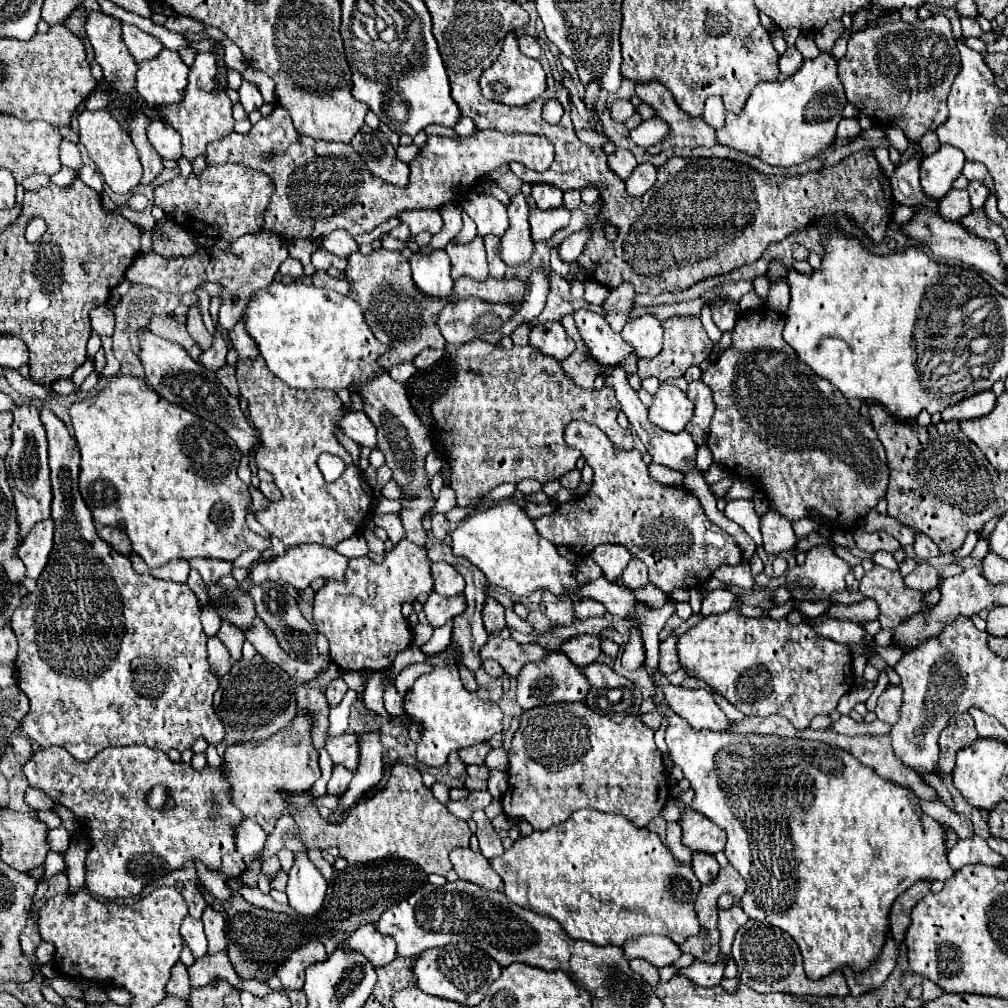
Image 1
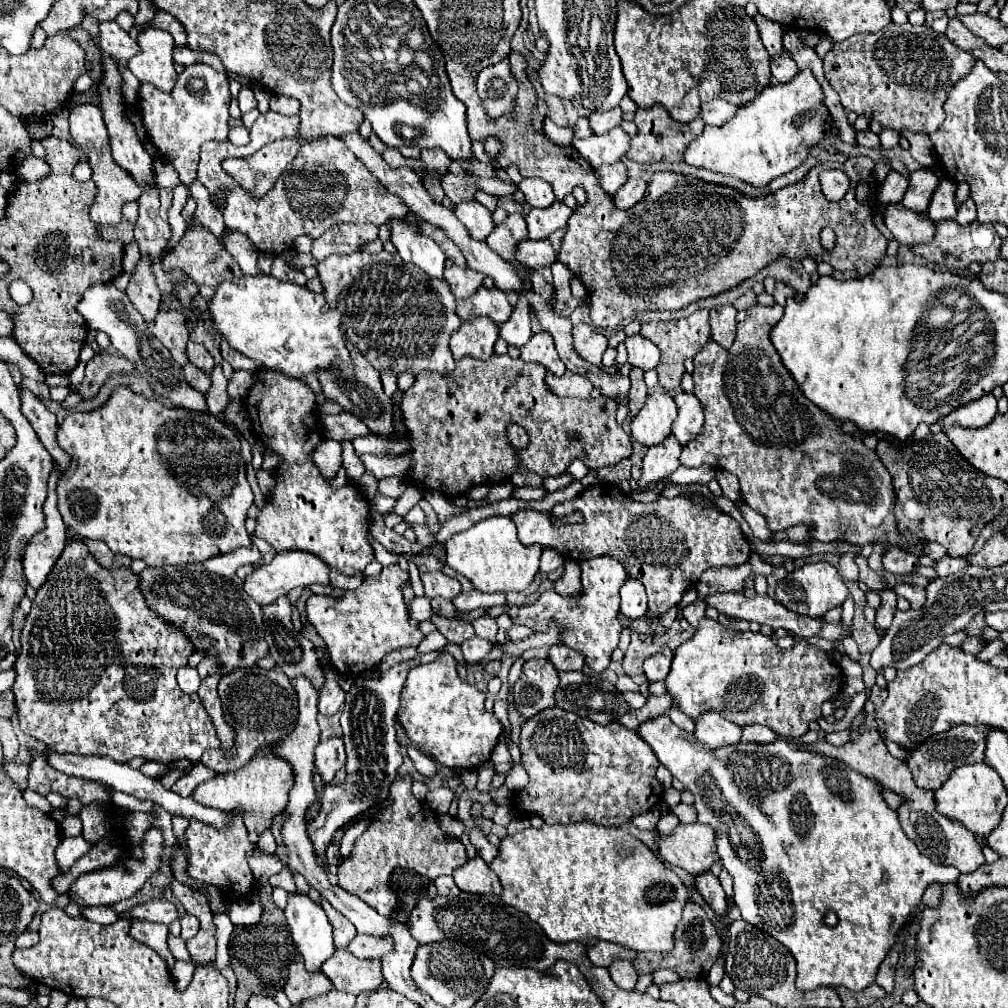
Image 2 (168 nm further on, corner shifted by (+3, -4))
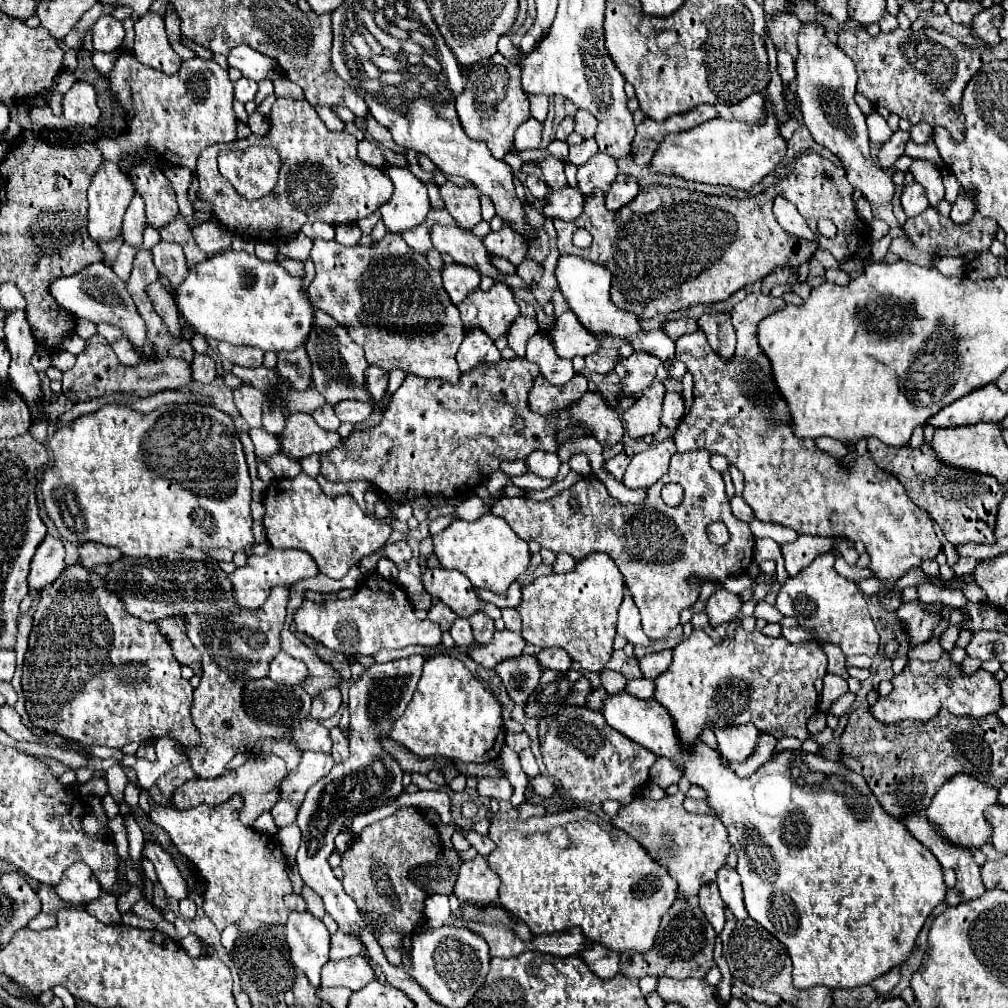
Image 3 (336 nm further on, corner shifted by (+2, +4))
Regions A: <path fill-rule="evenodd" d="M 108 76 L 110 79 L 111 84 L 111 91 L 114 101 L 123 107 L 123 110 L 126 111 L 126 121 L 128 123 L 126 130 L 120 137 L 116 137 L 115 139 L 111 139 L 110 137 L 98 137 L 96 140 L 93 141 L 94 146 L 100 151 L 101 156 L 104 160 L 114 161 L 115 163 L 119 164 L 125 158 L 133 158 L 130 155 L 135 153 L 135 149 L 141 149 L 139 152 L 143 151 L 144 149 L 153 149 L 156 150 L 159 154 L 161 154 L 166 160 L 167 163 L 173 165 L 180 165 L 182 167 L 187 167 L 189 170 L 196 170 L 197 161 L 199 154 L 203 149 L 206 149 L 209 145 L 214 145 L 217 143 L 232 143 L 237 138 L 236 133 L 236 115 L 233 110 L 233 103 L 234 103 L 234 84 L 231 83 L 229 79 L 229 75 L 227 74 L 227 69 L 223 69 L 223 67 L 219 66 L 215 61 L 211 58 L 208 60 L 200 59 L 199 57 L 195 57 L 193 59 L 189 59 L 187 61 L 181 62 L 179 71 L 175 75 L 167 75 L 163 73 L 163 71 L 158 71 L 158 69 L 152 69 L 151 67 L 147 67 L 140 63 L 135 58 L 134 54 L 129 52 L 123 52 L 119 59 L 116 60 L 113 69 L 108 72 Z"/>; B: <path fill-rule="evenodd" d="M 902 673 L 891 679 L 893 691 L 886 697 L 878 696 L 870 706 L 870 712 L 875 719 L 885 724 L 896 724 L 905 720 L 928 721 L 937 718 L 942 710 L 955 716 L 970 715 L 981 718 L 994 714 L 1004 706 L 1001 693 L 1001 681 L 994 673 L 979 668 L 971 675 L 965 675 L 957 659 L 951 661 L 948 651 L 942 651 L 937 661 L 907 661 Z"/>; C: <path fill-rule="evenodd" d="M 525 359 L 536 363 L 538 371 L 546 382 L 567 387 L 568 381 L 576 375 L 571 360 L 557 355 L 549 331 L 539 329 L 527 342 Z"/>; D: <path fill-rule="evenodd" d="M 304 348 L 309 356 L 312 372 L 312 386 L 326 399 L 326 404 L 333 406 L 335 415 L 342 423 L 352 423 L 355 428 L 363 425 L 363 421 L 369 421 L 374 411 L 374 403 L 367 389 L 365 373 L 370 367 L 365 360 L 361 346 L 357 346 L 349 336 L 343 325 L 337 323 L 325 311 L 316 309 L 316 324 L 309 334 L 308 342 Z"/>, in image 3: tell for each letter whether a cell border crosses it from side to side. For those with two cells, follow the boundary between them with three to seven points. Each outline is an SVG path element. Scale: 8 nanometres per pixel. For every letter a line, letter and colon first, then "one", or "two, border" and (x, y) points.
A: one
B: one
C: one
D: two, border (372, 402), (346, 399), (337, 402), (333, 406)

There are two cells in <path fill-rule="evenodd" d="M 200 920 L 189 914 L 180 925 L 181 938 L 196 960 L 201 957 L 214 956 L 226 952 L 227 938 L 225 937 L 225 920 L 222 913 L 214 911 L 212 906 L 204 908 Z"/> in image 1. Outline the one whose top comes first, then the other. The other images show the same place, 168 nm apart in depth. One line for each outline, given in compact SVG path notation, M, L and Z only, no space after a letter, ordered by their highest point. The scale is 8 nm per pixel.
M212 906L204 908L200 919L204 926L204 933L208 942L208 954L214 956L226 952L227 938L225 937L225 920L222 913L214 911Z
M189 914L180 925L181 938L196 960L206 957L208 954L208 942L204 933L204 926L201 920L190 917Z

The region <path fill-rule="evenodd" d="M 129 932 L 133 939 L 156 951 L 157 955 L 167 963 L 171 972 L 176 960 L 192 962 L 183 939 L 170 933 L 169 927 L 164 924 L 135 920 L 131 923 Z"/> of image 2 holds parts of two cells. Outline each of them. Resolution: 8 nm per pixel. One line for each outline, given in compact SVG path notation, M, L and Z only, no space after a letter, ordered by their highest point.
M135 920L131 923L129 932L133 939L137 939L140 943L156 951L157 955L160 955L160 958L167 963L169 970L173 972L176 959L167 945L168 926L148 920Z
M169 932L167 937L167 945L168 949L172 952L174 959L192 962L192 958L190 958L190 954L188 954L188 950L186 949L186 944L180 936L177 937Z

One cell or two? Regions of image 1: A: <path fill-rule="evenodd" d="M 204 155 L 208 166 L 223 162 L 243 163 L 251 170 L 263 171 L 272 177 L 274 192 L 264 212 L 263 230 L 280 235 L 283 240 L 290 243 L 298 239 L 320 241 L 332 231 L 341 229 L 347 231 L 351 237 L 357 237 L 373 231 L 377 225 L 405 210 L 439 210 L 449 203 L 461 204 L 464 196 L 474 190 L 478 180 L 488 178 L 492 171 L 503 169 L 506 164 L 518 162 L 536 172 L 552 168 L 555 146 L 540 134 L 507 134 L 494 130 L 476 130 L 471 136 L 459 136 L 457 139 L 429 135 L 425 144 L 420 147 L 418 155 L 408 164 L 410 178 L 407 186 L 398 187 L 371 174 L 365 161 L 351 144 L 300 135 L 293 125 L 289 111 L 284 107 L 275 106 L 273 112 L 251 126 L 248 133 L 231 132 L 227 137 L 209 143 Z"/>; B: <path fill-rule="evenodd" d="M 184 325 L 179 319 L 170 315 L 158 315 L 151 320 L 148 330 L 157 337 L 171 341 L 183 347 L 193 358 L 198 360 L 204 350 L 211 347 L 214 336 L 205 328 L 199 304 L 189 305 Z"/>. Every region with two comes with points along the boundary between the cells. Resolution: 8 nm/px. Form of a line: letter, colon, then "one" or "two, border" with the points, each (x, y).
A: one
B: two, border (186, 325), (185, 329), (188, 334), (204, 349)

